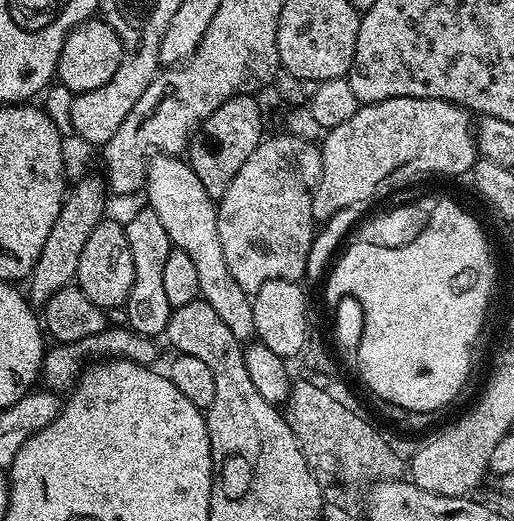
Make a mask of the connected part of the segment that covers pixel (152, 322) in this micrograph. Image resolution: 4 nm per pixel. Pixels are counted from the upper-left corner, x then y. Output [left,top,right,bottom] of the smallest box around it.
[124,209,174,337]

